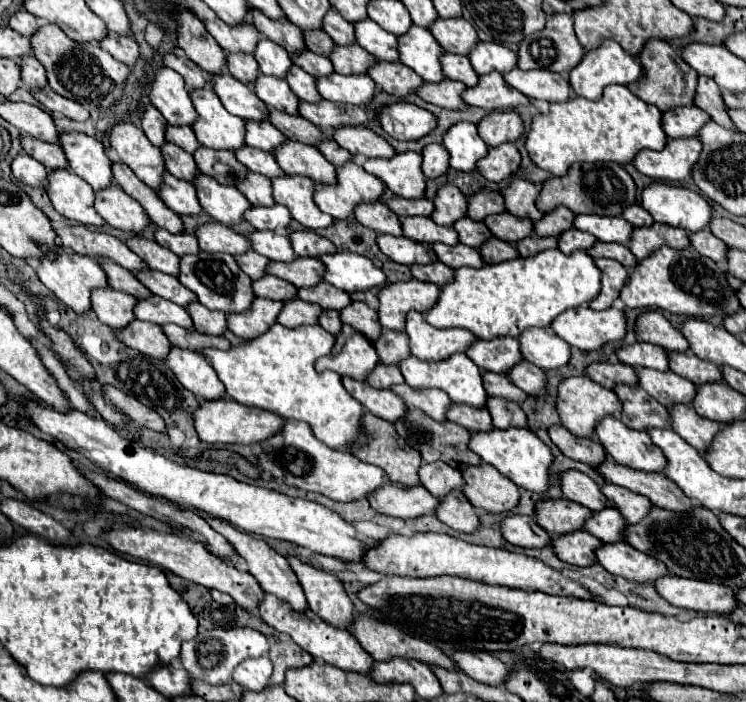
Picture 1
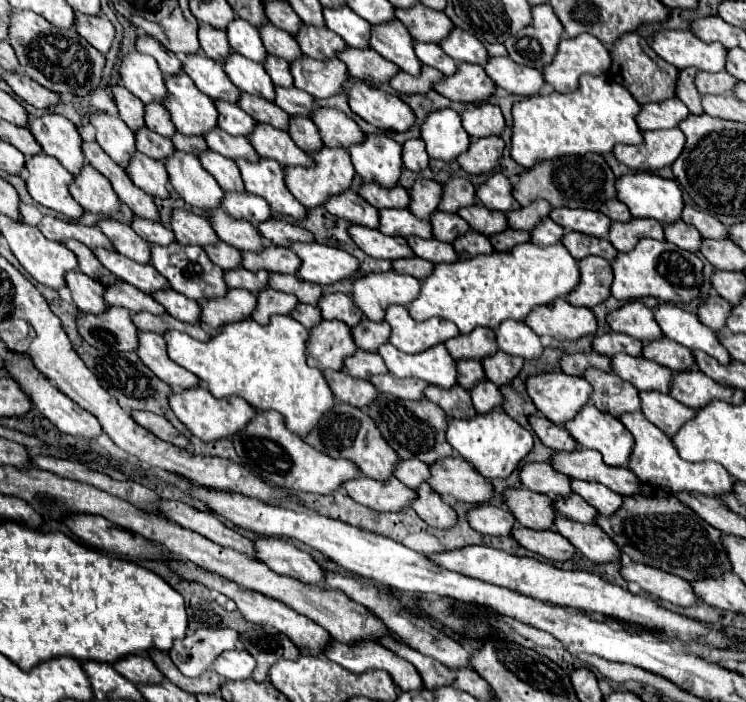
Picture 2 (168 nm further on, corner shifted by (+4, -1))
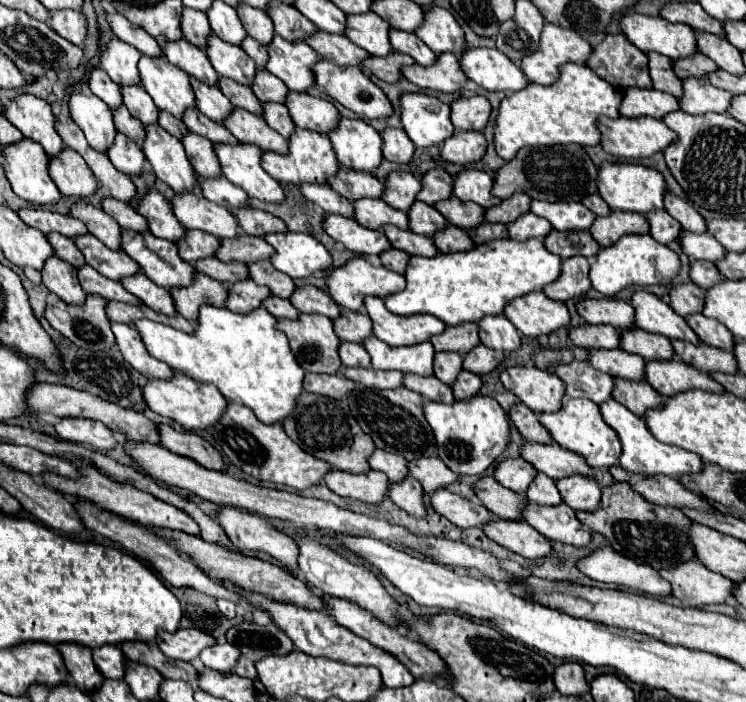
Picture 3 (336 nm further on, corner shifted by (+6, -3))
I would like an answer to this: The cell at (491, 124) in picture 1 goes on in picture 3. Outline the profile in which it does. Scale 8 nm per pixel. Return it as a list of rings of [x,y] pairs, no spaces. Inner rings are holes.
[[[484,96],[474,98],[458,98],[452,102],[452,114],[450,120],[456,126],[456,130],[478,130],[484,132],[492,106]]]

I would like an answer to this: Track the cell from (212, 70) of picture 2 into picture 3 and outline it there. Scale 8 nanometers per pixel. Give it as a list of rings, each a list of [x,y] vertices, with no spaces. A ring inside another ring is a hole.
[[[182,38],[178,42],[168,42],[162,48],[162,52],[174,66],[184,70],[186,74],[194,76],[196,80],[208,86],[218,86],[218,74],[216,70],[212,70],[212,64],[208,62],[208,56],[204,50],[192,46]]]

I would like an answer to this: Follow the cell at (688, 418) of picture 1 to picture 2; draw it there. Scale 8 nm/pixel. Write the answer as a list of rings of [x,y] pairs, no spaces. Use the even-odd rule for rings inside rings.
[[[640,392],[642,400],[642,414],[658,426],[664,434],[674,436],[678,428],[694,418],[694,410],[680,404],[674,400],[670,394],[660,394],[660,392]]]

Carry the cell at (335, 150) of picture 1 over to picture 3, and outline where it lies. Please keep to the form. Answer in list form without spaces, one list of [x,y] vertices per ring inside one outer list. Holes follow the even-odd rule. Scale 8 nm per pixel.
[[[262,104],[262,108],[268,126],[288,140],[292,136],[292,130],[296,130],[296,124],[292,122],[288,108],[284,104]]]

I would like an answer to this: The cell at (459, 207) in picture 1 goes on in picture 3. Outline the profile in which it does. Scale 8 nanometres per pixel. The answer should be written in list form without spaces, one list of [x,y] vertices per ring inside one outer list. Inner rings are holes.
[[[392,172],[386,180],[386,192],[384,202],[388,202],[392,208],[408,212],[408,206],[416,202],[418,192],[422,190],[422,182],[414,178],[410,172]]]

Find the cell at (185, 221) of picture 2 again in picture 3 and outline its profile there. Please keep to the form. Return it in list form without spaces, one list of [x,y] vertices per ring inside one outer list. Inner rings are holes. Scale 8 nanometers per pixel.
[[[150,190],[140,206],[138,206],[138,212],[148,220],[148,226],[150,226],[150,232],[158,238],[164,238],[164,240],[172,240],[172,242],[178,242],[180,238],[186,236],[186,228],[180,226],[178,218],[174,216],[172,212],[172,206],[168,204],[168,200],[156,192],[156,190]]]

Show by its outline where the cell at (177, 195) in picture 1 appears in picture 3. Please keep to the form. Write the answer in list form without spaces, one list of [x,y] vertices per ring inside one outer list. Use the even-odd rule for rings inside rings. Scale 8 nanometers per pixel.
[[[120,132],[116,134],[116,140],[108,150],[108,158],[112,160],[116,170],[120,170],[128,176],[144,176],[144,172],[146,172],[144,170],[146,158],[144,158],[142,148]]]

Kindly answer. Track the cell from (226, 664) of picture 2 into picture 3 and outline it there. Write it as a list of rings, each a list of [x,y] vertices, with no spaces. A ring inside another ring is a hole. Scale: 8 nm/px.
[[[228,642],[216,644],[212,648],[202,650],[198,660],[204,668],[210,668],[210,670],[216,670],[216,672],[222,672],[222,674],[232,674],[236,662],[240,660],[240,650],[232,644],[228,644]]]

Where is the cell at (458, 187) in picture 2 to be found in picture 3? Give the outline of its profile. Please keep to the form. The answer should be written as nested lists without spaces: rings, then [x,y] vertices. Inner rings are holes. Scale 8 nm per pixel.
[[[442,168],[428,170],[422,178],[422,190],[418,194],[418,200],[432,206],[440,200],[446,200],[448,196],[452,196],[452,182],[454,178],[446,170]]]

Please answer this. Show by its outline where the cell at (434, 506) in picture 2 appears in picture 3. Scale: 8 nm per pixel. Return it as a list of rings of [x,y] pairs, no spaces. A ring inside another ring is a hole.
[[[406,478],[400,484],[392,484],[388,496],[392,498],[394,504],[398,504],[402,510],[406,510],[408,514],[416,518],[428,514],[426,504],[424,504],[424,490],[420,482],[416,482],[414,478]]]

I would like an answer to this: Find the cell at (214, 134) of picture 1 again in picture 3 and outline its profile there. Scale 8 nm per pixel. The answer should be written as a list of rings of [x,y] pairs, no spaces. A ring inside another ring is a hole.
[[[142,56],[138,62],[142,86],[152,96],[160,110],[170,112],[174,118],[182,118],[188,108],[196,108],[192,94],[190,76],[184,70],[172,66],[164,56],[148,58]]]

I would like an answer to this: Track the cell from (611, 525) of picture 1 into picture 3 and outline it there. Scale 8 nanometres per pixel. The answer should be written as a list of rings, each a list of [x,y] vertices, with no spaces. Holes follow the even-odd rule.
[[[538,474],[534,478],[534,482],[530,484],[526,498],[540,504],[540,506],[558,506],[564,500],[560,498],[560,492],[556,490],[556,484],[552,478],[548,478],[546,474]]]

